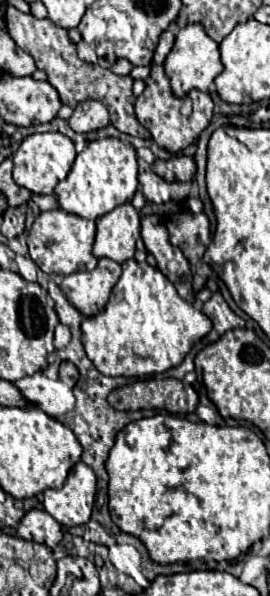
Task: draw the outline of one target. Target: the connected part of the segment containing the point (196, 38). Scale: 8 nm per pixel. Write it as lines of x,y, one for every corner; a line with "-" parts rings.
186,25
184,29
178,31
174,47
164,61
164,73
170,79
170,87
172,87
174,97
186,97
192,89
208,91
214,77
222,73
218,43
206,35
202,25

